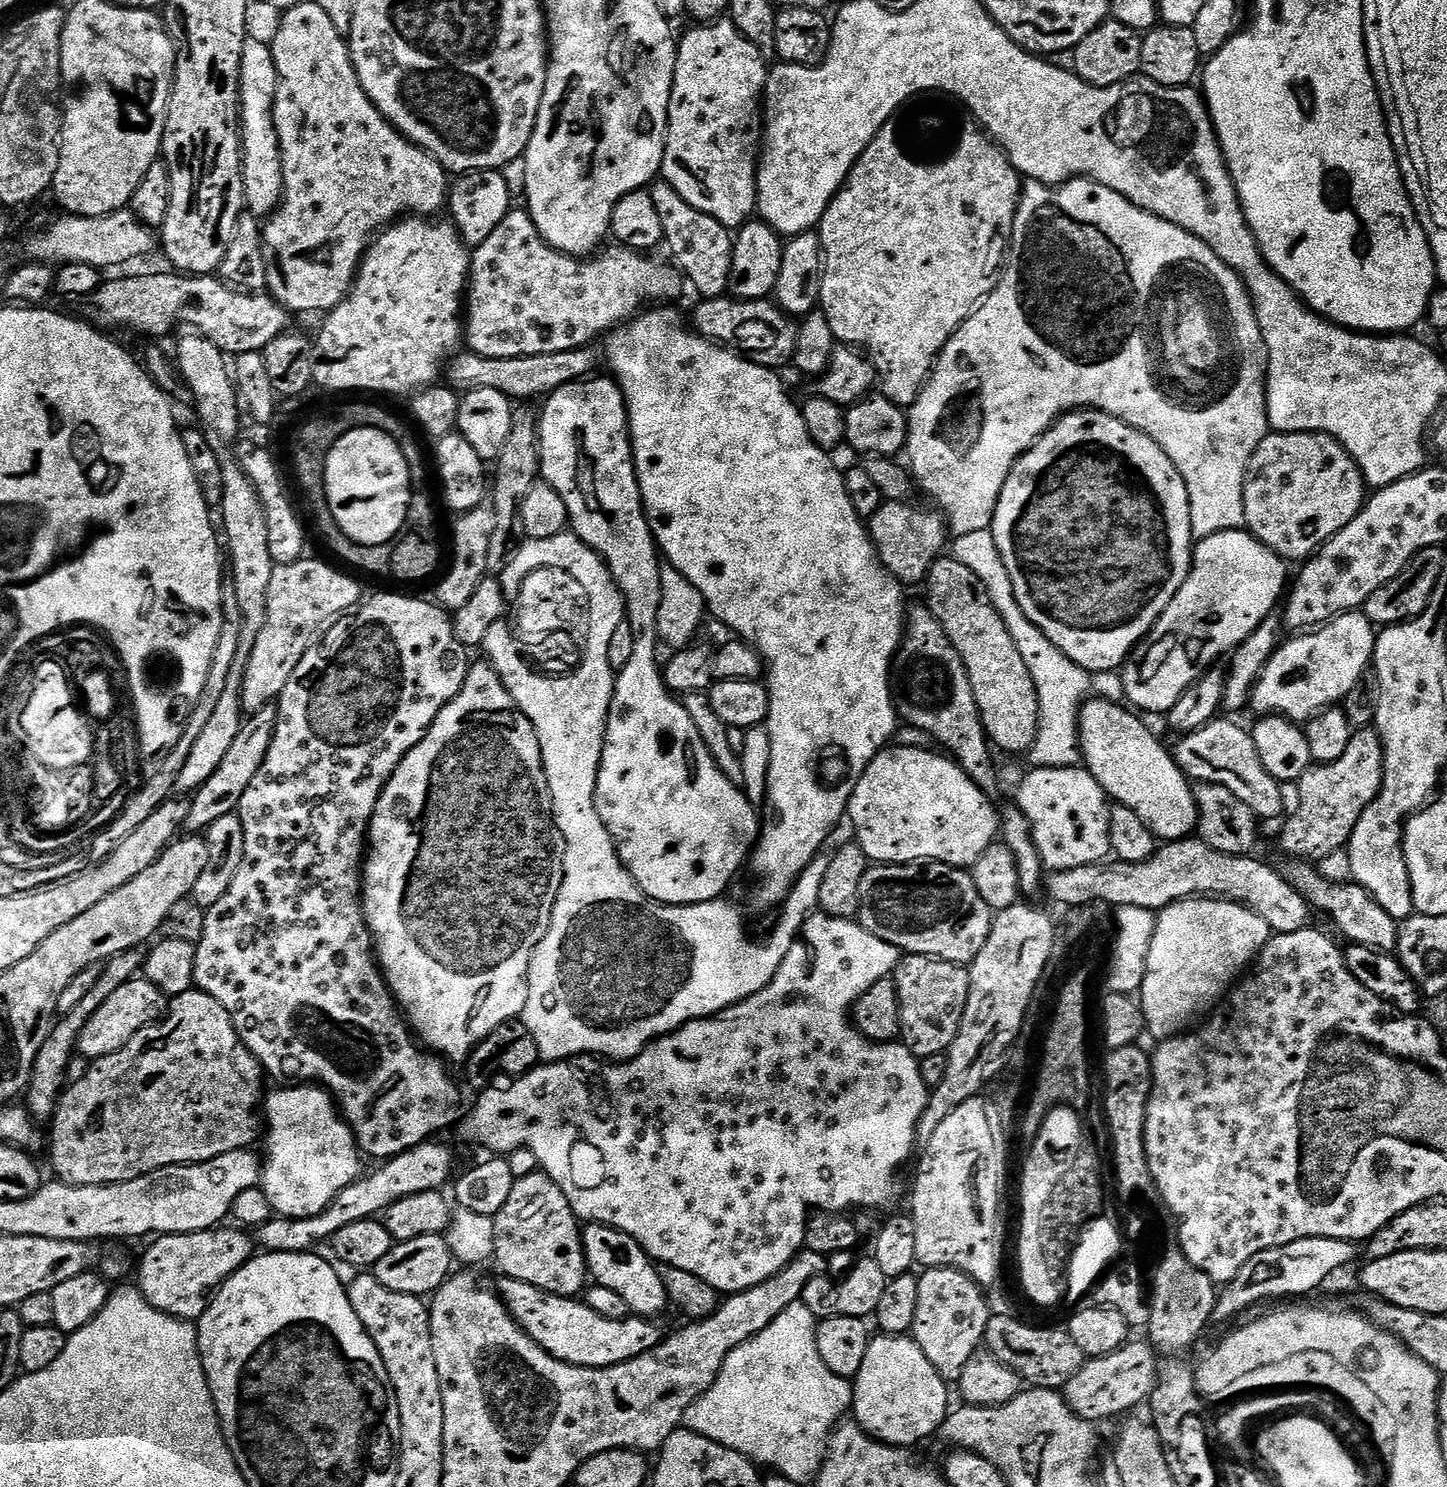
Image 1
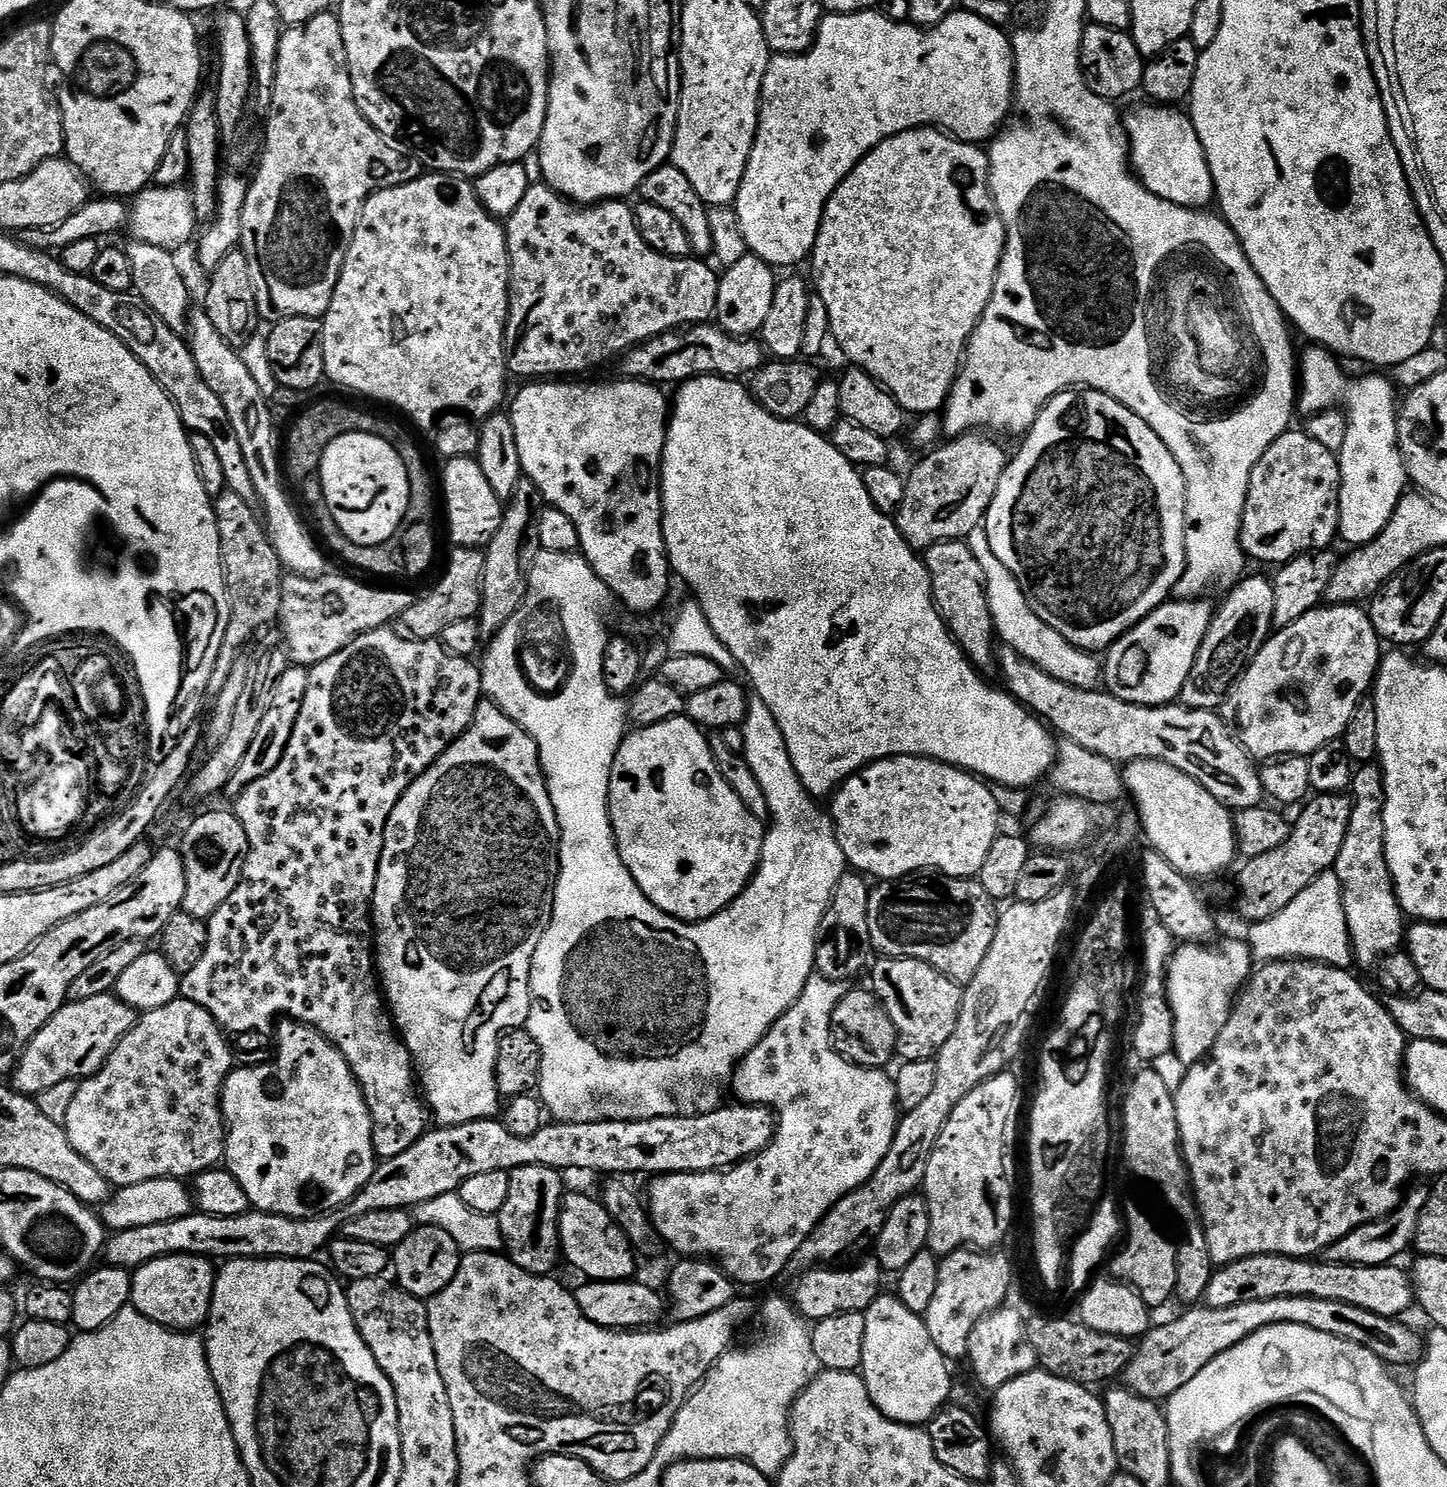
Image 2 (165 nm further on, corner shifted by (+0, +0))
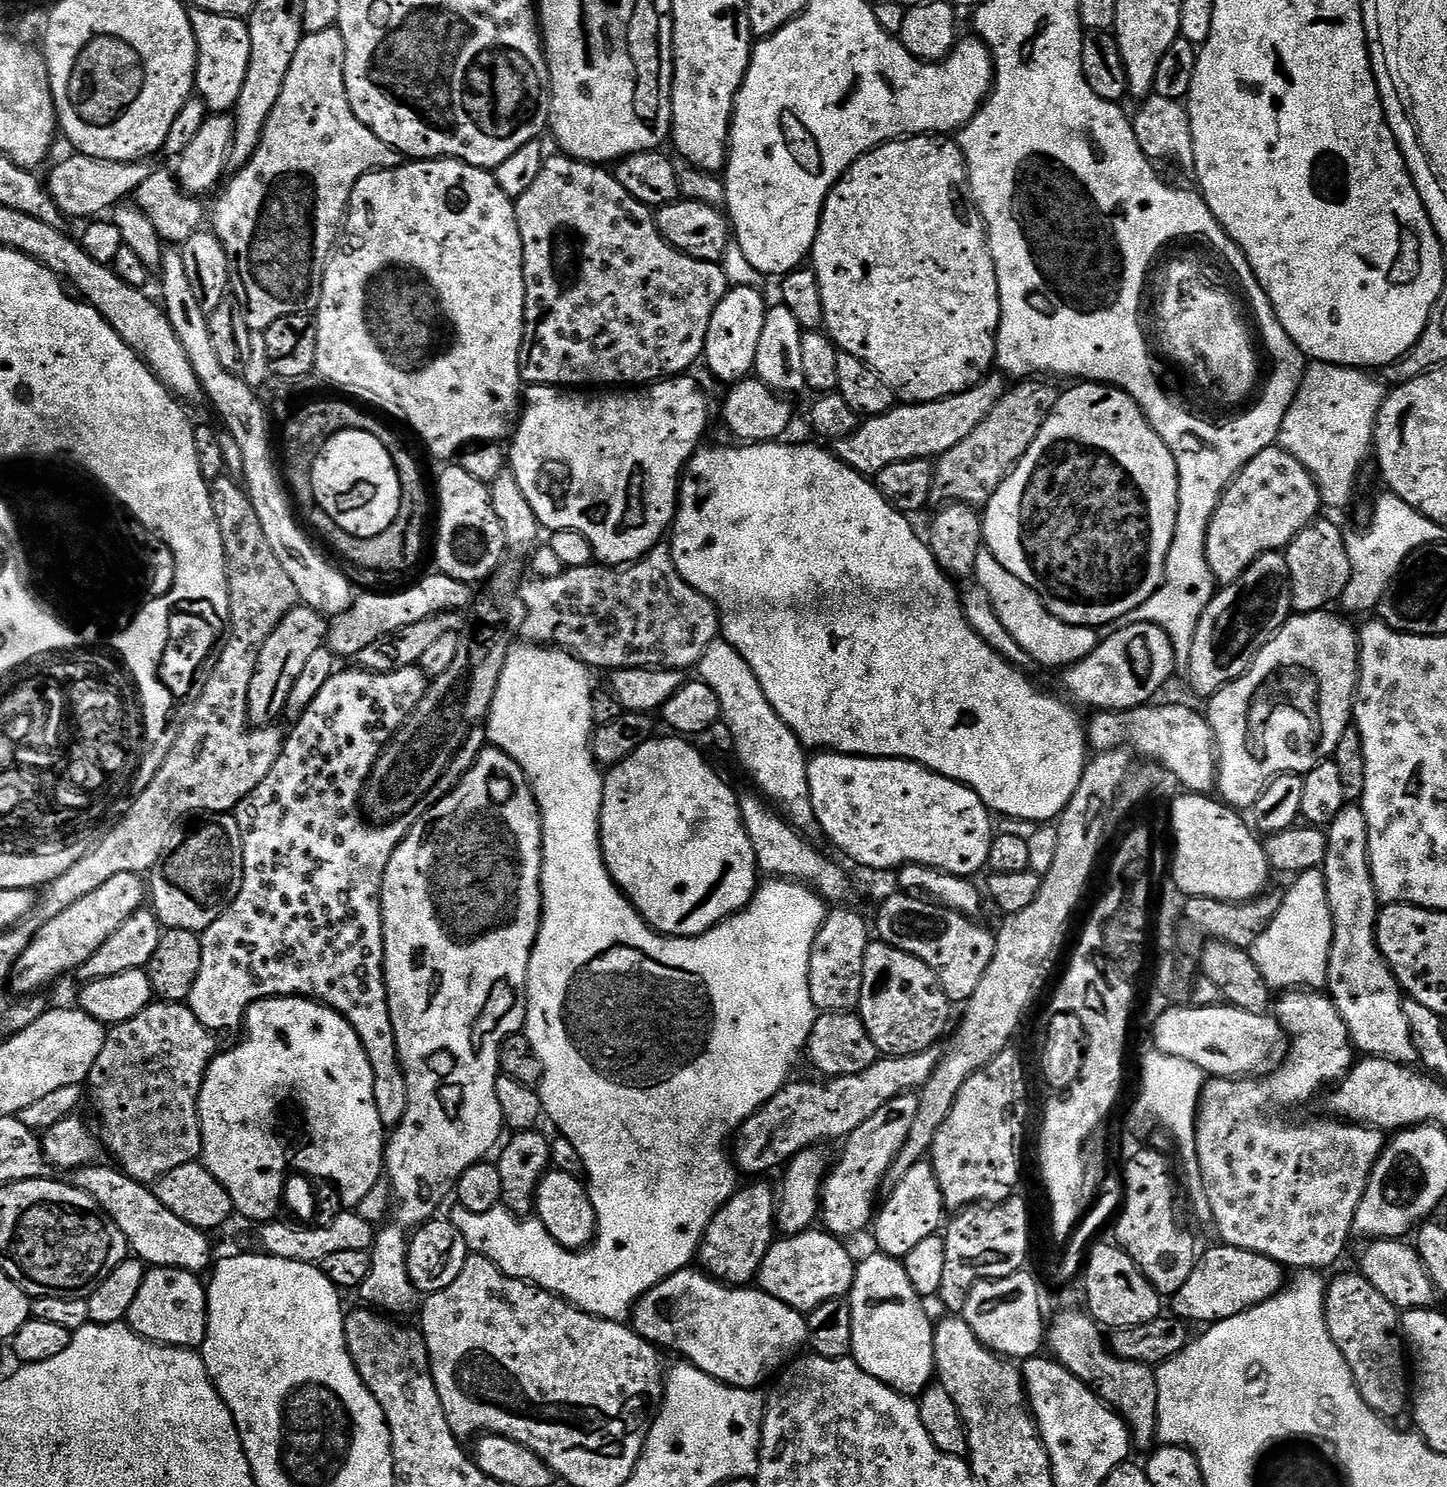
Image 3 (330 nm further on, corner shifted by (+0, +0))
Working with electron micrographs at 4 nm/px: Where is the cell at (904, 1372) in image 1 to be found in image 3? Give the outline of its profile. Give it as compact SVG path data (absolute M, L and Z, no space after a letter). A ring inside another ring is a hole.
M875 1254L861 1259L856 1265L856 1277L850 1293L852 1306L852 1350L851 1359L857 1366L866 1370L878 1382L901 1392L903 1396L919 1397L920 1393L933 1383L936 1376L934 1358L934 1320L924 1309L925 1301L914 1290L903 1263L895 1256Z

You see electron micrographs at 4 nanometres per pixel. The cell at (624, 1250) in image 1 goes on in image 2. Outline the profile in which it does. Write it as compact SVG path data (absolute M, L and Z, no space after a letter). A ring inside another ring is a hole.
M569 1191L560 1203L560 1250L588 1280L630 1280L637 1275L637 1253L595 1195Z

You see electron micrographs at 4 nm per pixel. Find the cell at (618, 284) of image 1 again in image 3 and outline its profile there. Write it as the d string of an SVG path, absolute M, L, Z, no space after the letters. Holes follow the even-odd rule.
M567 154L549 155L545 159L542 170L530 186L530 190L526 190L526 194L515 197L516 221L518 222L518 230L522 234L522 250L524 251L524 285L526 286L526 302L524 303L524 345L520 351L520 379L525 385L534 384L550 384L553 386L588 386L584 384L596 384L592 386L647 386L657 384L659 380L671 380L674 376L683 376L699 361L704 354L706 346L706 330L710 330L710 318L714 314L714 310L718 310L718 302L722 302L722 298L729 290L729 282L720 264L711 264L705 260L695 260L690 258L684 252L679 252L674 246L670 246L670 242L666 242L666 238L662 238L662 234L656 225L656 218L653 209L648 205L638 202L638 198L634 198L634 194L630 194L630 190L626 190L626 186L622 186L622 182L616 180L615 175L607 167L599 164L589 164L587 160L575 160Z

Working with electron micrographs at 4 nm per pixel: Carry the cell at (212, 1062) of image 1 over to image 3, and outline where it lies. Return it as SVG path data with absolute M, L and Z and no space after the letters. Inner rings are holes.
M153 1002L149 1004L146 1010L142 1010L142 1014L138 1014L134 1018L130 1018L121 1024L111 1025L107 1029L108 1037L102 1046L102 1054L98 1054L98 1062L94 1062L94 1070L90 1070L86 1081L86 1089L88 1088L88 1096L92 1099L92 1104L96 1107L96 1116L100 1119L100 1132L98 1128L98 1136L102 1141L103 1147L113 1156L115 1163L121 1172L125 1172L130 1178L134 1178L140 1184L149 1186L155 1185L166 1174L170 1174L170 1170L178 1170L178 1166L186 1166L187 1164L197 1163L202 1156L202 1126L200 1125L200 1111L198 1110L198 1102L200 1101L200 1091L202 1090L202 1082L204 1076L208 1072L208 1067L212 1065L212 1060L218 1055L218 1047L216 1048L217 1037L206 1026L202 1026L202 1022L198 1022L198 1018L192 1013L192 1009L187 1003L169 1004L167 1002Z

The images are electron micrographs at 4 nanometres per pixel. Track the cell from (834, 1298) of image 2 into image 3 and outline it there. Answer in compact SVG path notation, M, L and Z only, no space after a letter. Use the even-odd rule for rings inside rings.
M809 1230L773 1240L758 1277L761 1292L770 1294L795 1312L807 1314L831 1300L847 1297L854 1286L857 1257L848 1253L843 1239L827 1230Z

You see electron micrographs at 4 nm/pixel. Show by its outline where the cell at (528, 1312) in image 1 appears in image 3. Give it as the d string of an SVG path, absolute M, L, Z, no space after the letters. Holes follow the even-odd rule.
M748 1182L724 1203L706 1226L700 1243L698 1264L714 1280L729 1286L748 1286L759 1277L762 1258L778 1236L777 1193L764 1182Z

